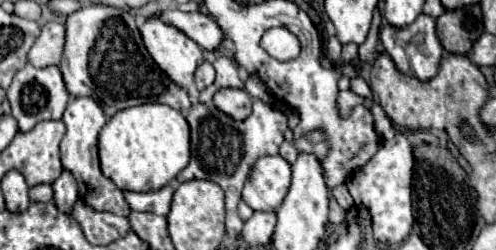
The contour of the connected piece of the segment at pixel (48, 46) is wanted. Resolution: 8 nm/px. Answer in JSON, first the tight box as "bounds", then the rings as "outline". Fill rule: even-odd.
{"bounds":[29,21,65,67],"outline":[[[49,21],[43,25],[41,35],[29,51],[29,63],[35,67],[59,65],[65,45],[65,25],[57,21]]]}

